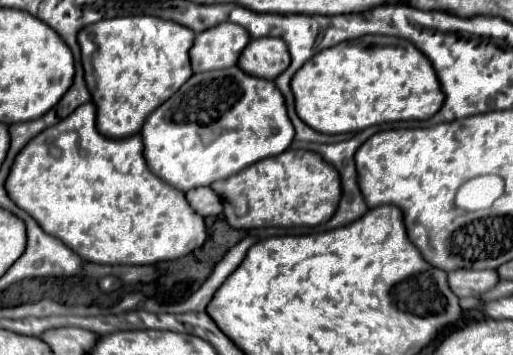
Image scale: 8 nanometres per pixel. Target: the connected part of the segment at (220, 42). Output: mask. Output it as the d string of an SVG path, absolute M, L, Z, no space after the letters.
M219 23L201 31L189 51L193 73L233 67L247 43L247 31L235 23Z

